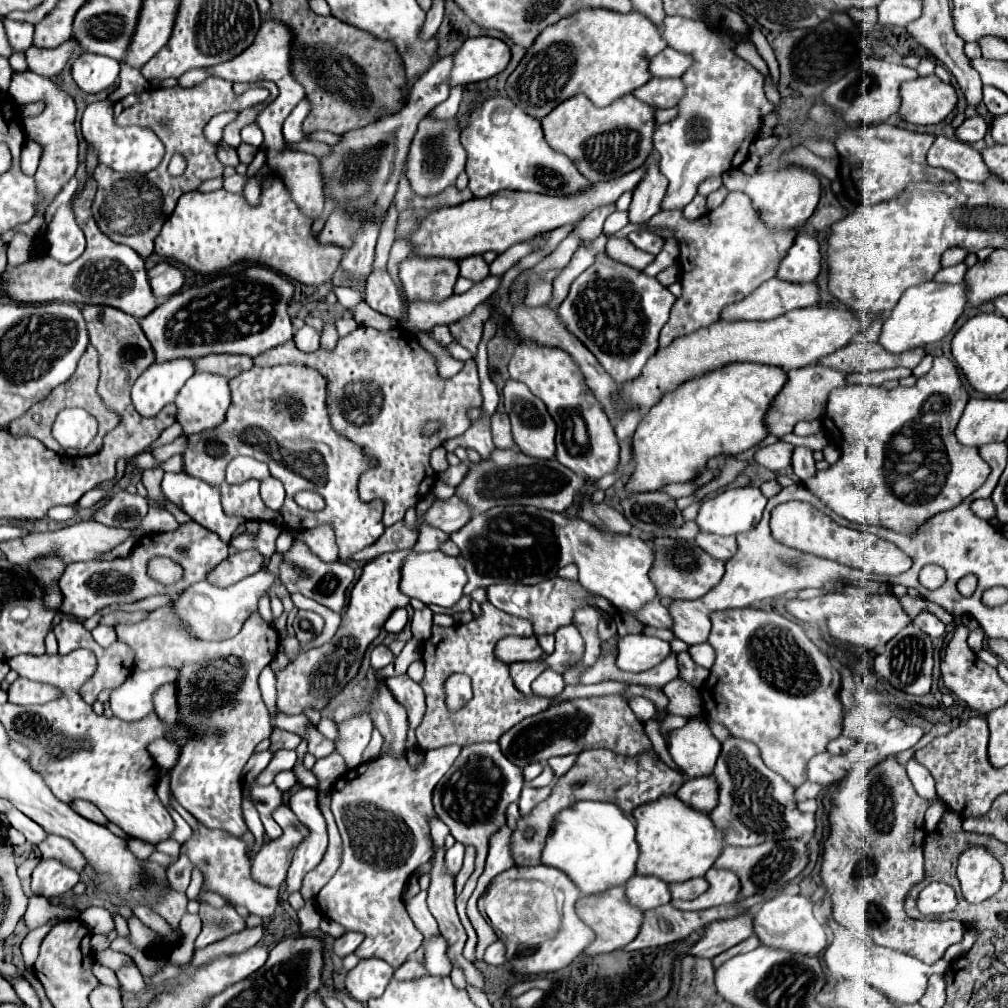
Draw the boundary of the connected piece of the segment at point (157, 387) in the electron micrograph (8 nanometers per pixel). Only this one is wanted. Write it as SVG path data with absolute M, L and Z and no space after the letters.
M192 359L154 363L132 385L132 405L142 417L154 417L174 401L182 385L194 375Z

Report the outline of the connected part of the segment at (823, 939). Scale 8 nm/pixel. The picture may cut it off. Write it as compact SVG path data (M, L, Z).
M778 895L766 901L754 915L754 933L766 947L802 955L818 955L822 949L826 949L828 937L824 925L814 917L812 907L814 907L812 901L804 895Z

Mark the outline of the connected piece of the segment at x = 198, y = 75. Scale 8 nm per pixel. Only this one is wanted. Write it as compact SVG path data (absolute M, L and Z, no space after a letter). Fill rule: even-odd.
M204 69L198 71L186 71L182 77L178 77L178 85L180 87L194 87L198 81L204 81L208 77L208 73Z

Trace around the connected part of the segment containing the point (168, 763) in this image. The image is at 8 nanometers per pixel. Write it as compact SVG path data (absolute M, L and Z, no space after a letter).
M158 739L154 743L148 745L148 751L156 757L156 763L164 769L164 771L172 771L176 767L176 759L180 757L180 743L170 743L166 739Z

